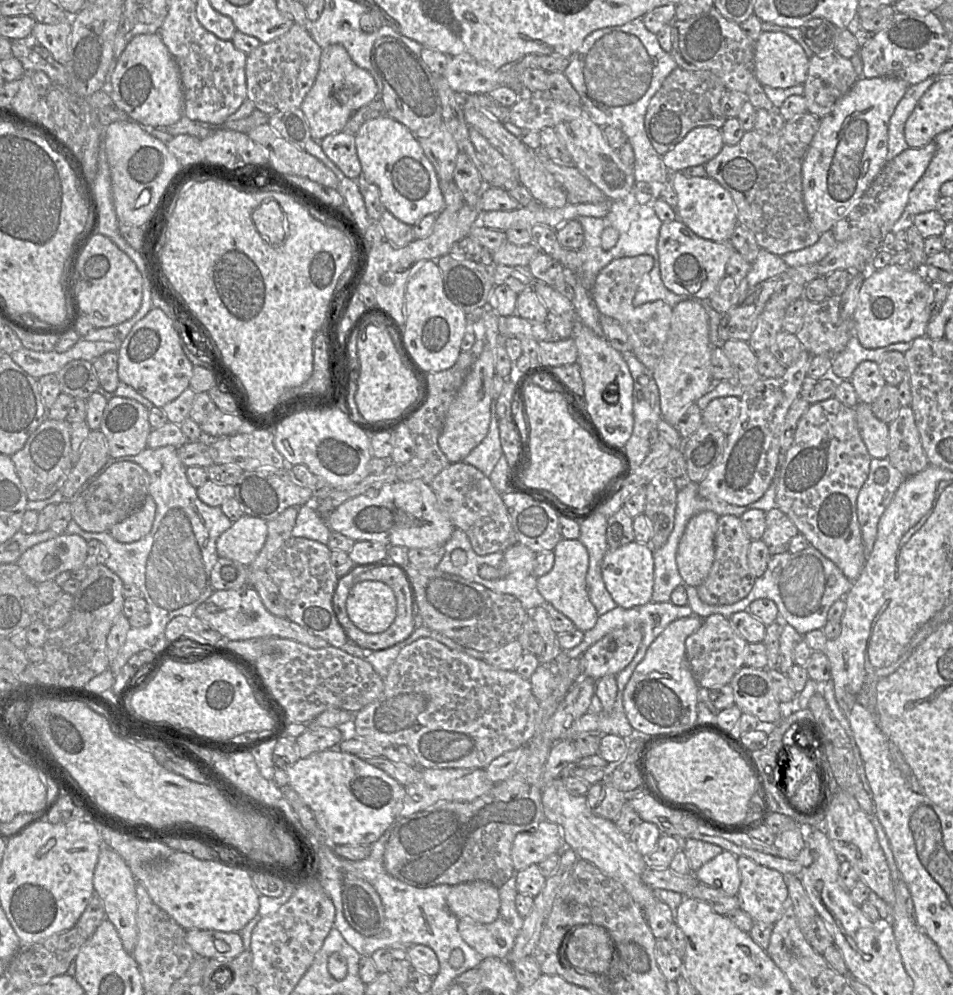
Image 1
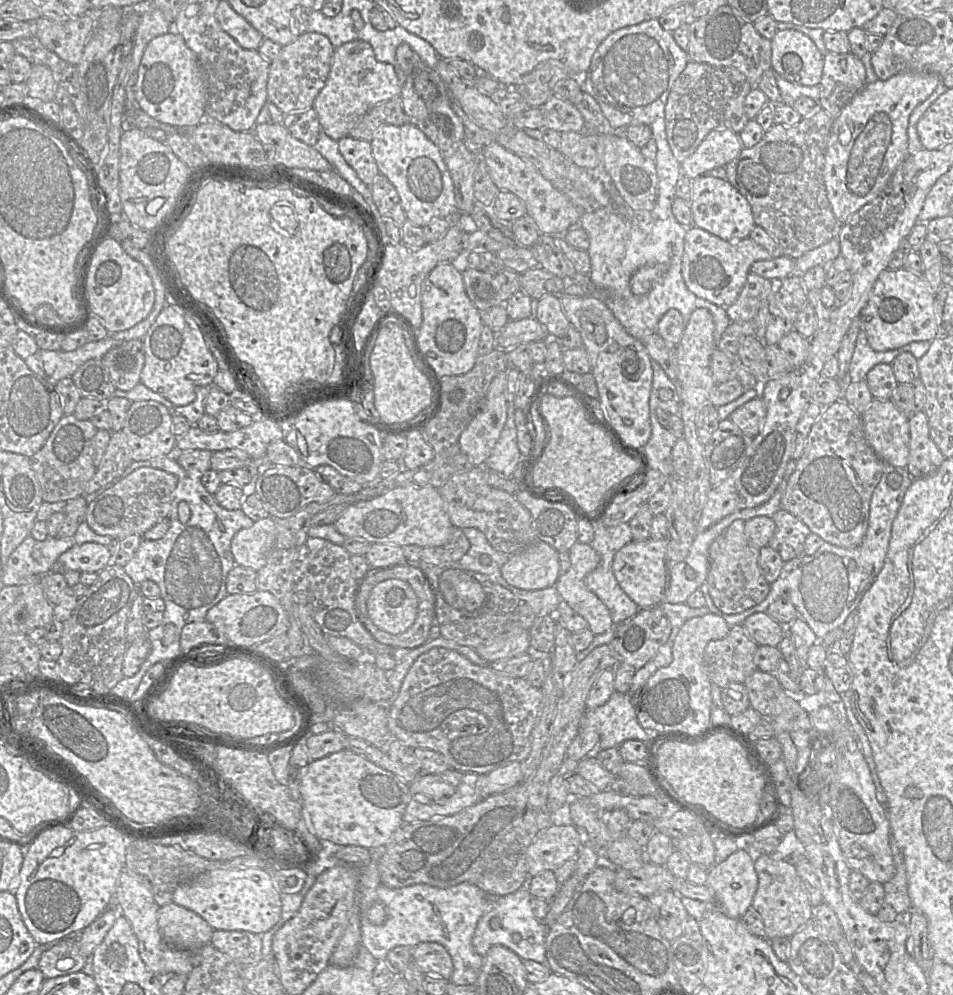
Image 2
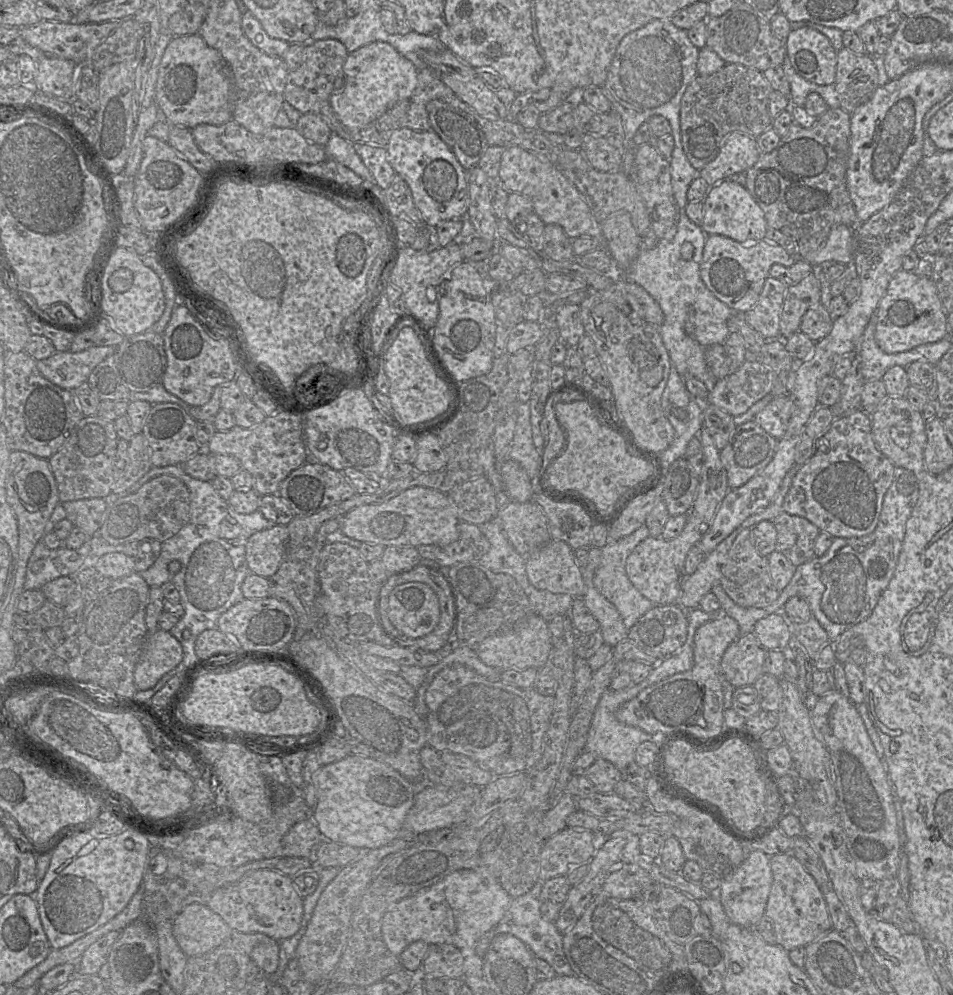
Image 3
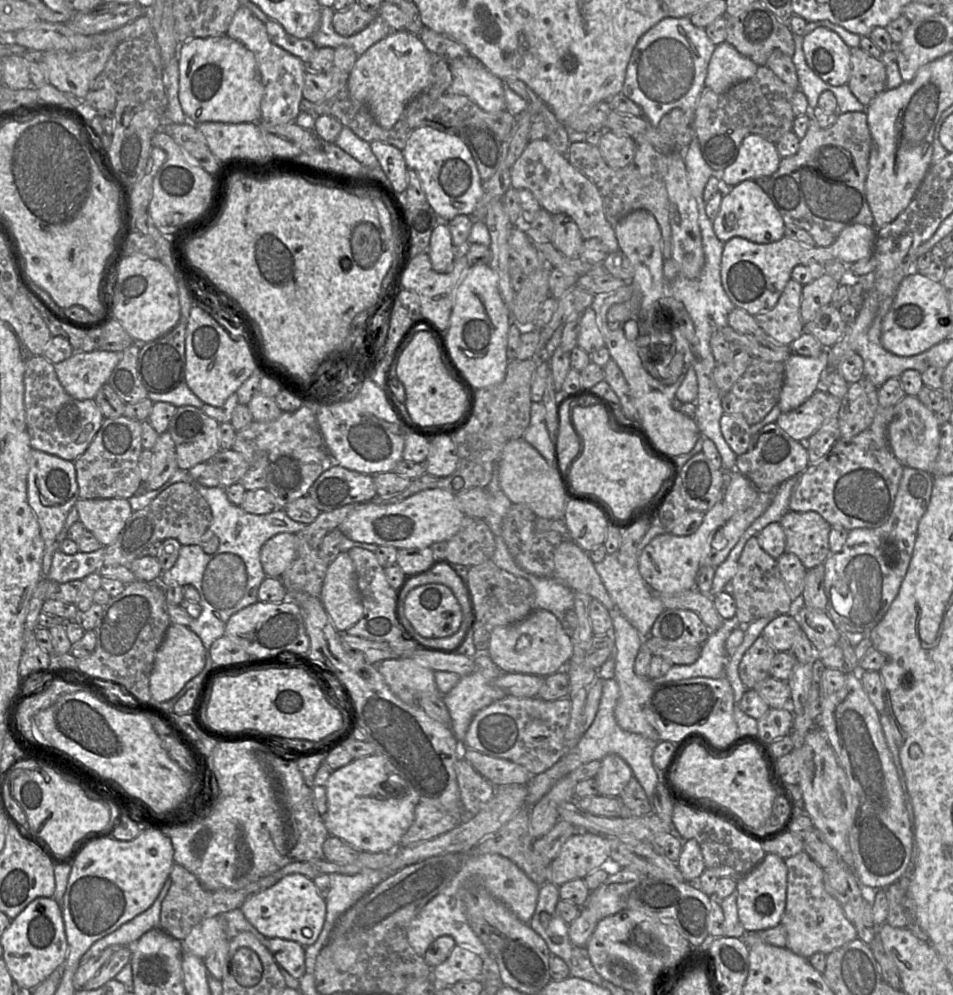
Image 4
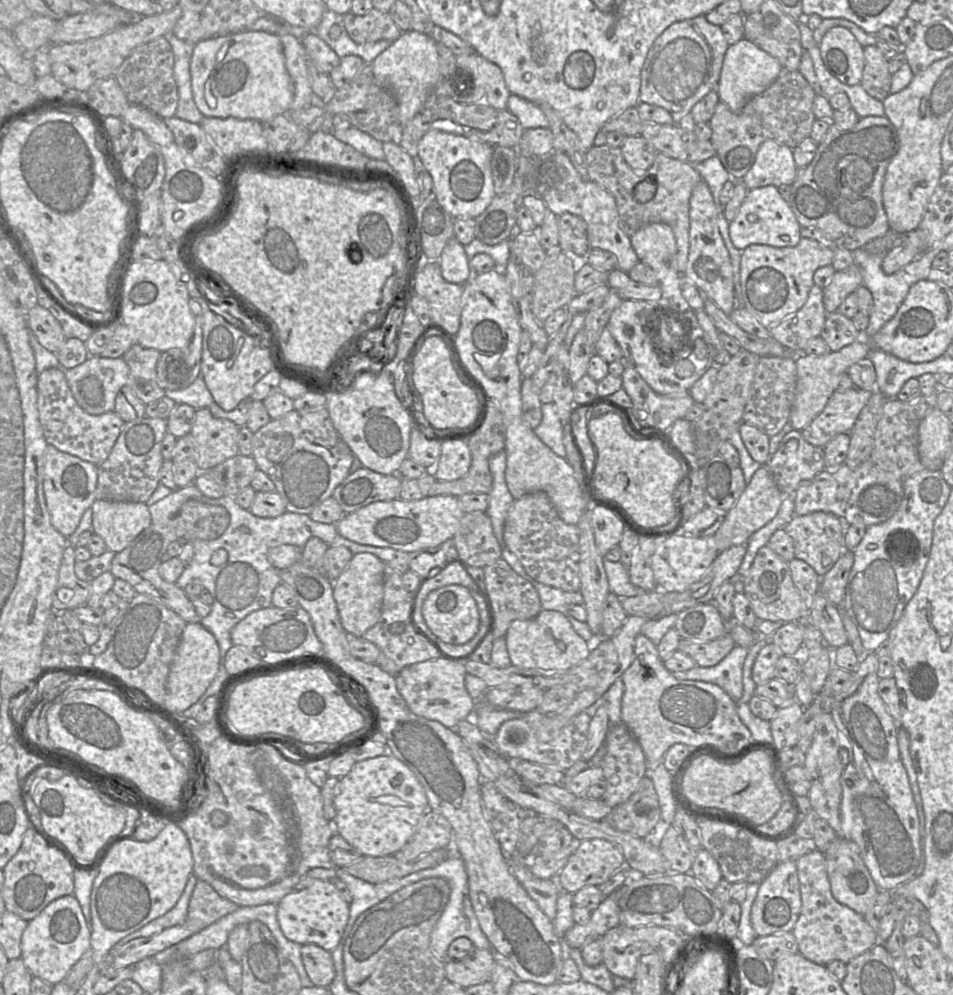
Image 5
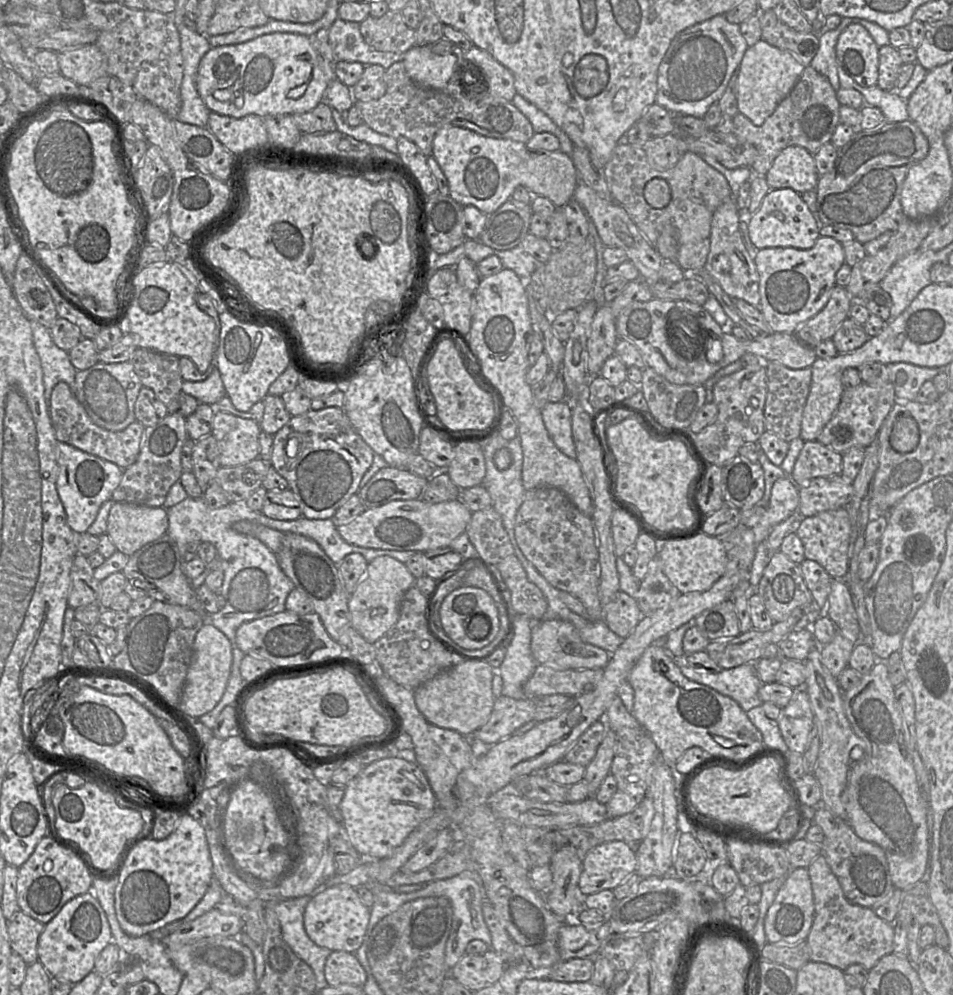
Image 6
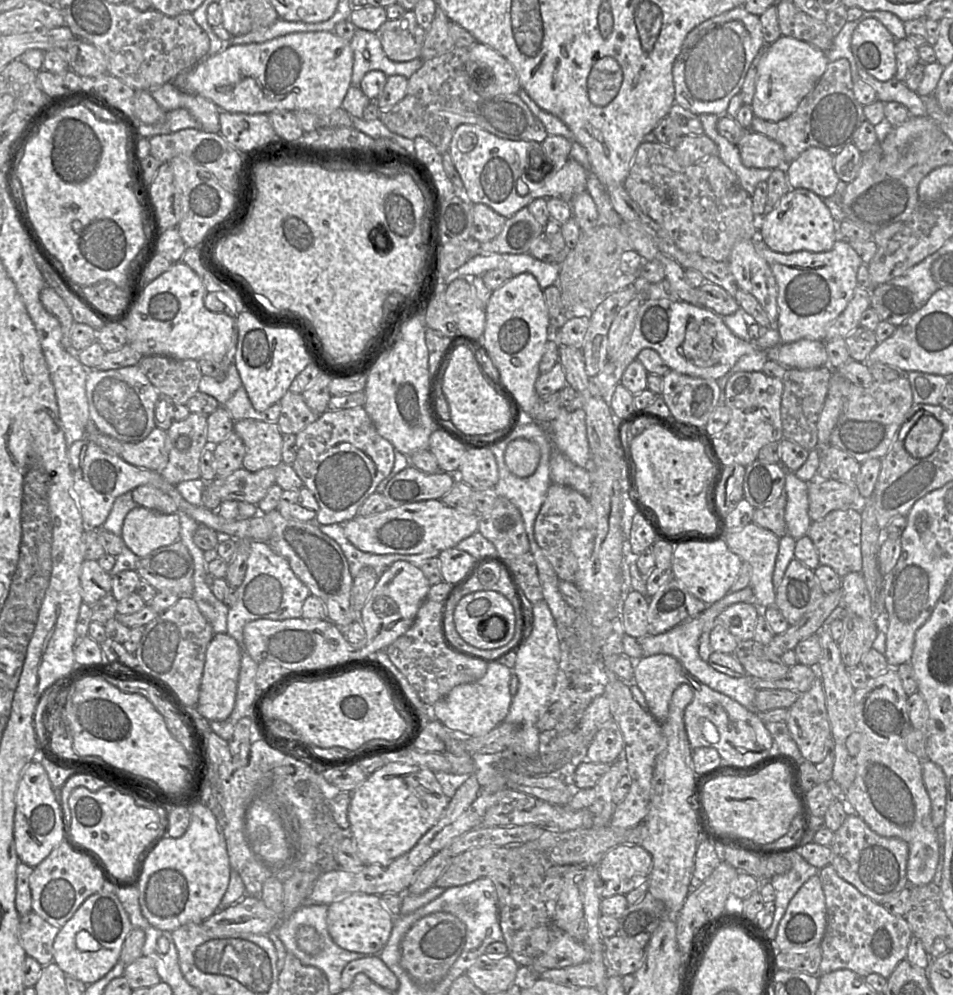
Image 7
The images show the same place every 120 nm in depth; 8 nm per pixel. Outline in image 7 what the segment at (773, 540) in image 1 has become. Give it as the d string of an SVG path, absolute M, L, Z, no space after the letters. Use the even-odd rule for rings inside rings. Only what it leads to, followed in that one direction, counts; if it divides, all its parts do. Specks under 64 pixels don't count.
M853 507L830 512L823 519L813 521L807 535L813 542L820 565L831 567L840 577L862 568L861 513Z

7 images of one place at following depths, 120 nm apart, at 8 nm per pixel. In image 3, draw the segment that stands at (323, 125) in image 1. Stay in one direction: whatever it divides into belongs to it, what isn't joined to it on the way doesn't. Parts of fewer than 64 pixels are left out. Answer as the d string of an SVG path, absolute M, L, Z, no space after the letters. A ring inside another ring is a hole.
M375 41L368 43L348 54L343 65L343 87L333 93L329 103L339 120L349 130L359 130L375 121L396 103L409 98L418 83L418 70L409 59L401 55L387 42Z

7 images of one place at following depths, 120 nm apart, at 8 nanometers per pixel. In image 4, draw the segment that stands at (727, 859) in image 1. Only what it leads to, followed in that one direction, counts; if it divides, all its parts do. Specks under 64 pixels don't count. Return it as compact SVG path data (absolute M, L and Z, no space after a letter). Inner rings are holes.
M766 853L747 875L737 879L735 890L739 920L746 932L756 932L780 924L786 903L787 867L783 858Z

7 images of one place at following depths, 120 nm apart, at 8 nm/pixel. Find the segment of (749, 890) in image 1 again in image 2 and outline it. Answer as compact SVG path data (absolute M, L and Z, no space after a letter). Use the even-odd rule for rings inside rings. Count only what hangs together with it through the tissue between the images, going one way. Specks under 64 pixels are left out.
M754 854L754 867L758 888L751 908L762 917L766 939L790 938L812 918L813 906L795 866L785 859L775 859L767 854Z

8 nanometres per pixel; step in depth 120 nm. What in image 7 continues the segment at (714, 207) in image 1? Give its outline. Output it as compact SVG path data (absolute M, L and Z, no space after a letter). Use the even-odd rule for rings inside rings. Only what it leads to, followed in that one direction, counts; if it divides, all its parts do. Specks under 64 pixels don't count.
M791 189L781 197L772 211L762 217L758 230L767 246L779 253L798 251L826 252L838 240L837 222L824 199L816 193L804 189Z

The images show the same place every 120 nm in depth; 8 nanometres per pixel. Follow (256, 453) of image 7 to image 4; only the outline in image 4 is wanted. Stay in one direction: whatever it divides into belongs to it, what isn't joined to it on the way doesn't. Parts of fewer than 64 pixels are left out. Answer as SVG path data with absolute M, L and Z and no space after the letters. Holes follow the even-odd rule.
M176 407L166 432L174 441L179 469L188 471L222 450L218 439L219 424L200 408Z

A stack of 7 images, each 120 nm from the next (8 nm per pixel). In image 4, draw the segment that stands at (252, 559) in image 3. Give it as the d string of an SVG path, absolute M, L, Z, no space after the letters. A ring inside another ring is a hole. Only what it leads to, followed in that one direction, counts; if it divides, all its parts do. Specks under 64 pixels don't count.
M279 533L267 540L260 551L260 561L266 576L281 578L294 559L296 548L295 534Z

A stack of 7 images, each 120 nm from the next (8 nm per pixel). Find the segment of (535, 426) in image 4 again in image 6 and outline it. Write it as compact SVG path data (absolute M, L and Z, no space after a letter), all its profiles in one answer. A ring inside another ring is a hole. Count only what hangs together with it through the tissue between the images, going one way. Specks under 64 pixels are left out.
M565 401L547 402L540 410L545 428L556 447L571 459L576 459L572 438L572 410Z

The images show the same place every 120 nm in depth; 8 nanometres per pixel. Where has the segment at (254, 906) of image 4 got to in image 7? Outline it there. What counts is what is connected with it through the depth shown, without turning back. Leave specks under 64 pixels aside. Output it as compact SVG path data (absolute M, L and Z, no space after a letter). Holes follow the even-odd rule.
M351 894L327 907L327 930L339 947L363 955L378 955L385 947L394 915L385 907L379 895Z

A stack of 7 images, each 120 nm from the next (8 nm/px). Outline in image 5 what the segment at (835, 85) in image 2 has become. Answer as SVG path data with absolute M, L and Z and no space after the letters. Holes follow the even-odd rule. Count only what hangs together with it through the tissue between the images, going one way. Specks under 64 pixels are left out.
M876 45L864 47L864 68L860 85L866 92L884 100L890 93L891 77L889 62Z

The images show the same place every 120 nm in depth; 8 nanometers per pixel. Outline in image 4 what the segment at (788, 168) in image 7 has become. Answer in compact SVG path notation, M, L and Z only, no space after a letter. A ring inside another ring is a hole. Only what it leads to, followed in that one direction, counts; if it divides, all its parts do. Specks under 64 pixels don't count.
M748 135L741 143L737 160L723 171L714 171L714 177L720 179L729 186L735 186L745 180L756 181L761 177L770 176L775 173L781 159L782 157L779 155L775 143L759 135Z

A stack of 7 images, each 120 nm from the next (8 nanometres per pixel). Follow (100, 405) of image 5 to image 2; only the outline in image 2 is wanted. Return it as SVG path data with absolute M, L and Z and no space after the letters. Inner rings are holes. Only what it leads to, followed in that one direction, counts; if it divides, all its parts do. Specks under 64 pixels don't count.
M105 338L87 342L71 352L38 350L25 358L24 362L32 372L54 386L59 380L71 377L86 361L101 359L109 350L123 342L127 341Z

